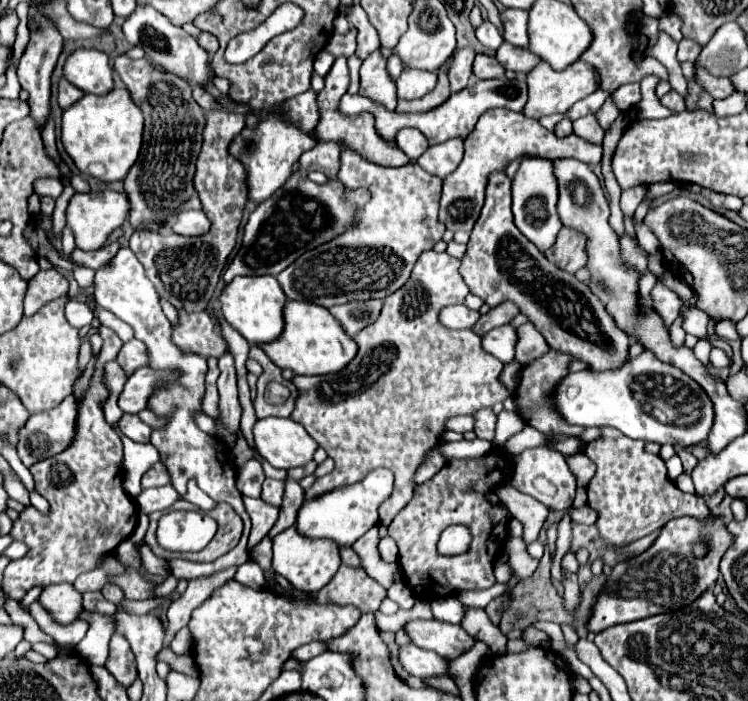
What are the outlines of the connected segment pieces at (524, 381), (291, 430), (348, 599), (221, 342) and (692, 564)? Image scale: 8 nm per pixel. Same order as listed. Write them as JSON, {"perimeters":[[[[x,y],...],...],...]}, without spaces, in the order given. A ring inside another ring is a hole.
{"perimeters":[[[[548,350],[544,356],[540,356],[538,360],[532,360],[530,364],[522,366],[520,370],[520,378],[518,378],[518,386],[512,394],[514,402],[516,402],[516,410],[520,414],[520,418],[534,426],[536,430],[544,432],[544,434],[552,434],[552,432],[562,432],[562,434],[572,434],[572,436],[580,436],[584,432],[582,426],[570,426],[562,414],[558,412],[556,408],[556,402],[554,402],[554,392],[556,392],[556,386],[560,384],[560,380],[570,372],[570,362],[572,362],[572,356],[570,354],[564,354],[564,352],[558,352],[558,350]]],[[[262,418],[254,424],[254,440],[256,448],[266,462],[274,468],[296,468],[306,466],[318,442],[302,428],[302,424],[290,418]]],[[[340,564],[334,578],[318,592],[284,590],[274,584],[274,594],[288,598],[290,602],[312,598],[316,604],[336,604],[336,606],[356,606],[360,612],[376,612],[386,598],[386,592],[376,580],[370,580],[360,568],[350,568]]],[[[178,310],[178,324],[172,326],[172,342],[182,352],[198,354],[204,360],[220,358],[228,352],[228,344],[214,326],[208,312]]],[[[712,516],[706,522],[710,524],[708,526],[710,556],[704,556],[702,560],[694,560],[690,556],[690,544],[694,544],[694,540],[702,536],[700,532],[704,524],[694,518],[676,518],[676,520],[670,520],[660,530],[658,538],[646,552],[618,562],[612,568],[610,576],[606,578],[606,584],[592,606],[592,612],[586,624],[588,632],[598,634],[616,624],[626,624],[626,622],[642,620],[654,614],[664,614],[664,612],[684,608],[692,604],[704,590],[708,590],[718,578],[720,558],[726,552],[726,548],[732,544],[732,536],[724,530],[720,518]]]]}

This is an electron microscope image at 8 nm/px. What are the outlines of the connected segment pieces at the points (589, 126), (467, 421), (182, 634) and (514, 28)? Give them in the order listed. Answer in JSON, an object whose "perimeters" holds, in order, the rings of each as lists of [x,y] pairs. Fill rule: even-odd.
{"perimeters":[[[[588,114],[588,116],[584,116],[584,118],[578,118],[578,120],[574,122],[574,132],[576,132],[580,138],[584,138],[584,140],[602,146],[604,130],[602,130],[600,124],[596,122],[596,116],[594,116],[594,114]]],[[[448,418],[446,420],[446,428],[452,430],[452,432],[464,434],[474,429],[474,420],[472,418]]],[[[187,626],[180,629],[172,638],[172,642],[170,642],[170,648],[174,653],[178,655],[182,655],[190,649],[192,645],[192,637],[191,632]]],[[[504,10],[500,14],[500,20],[504,24],[504,30],[502,30],[504,40],[512,46],[526,48],[528,46],[528,32],[526,32],[528,12],[526,10]]]]}

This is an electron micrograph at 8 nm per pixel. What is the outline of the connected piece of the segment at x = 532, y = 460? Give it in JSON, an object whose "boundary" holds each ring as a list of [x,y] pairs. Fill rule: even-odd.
{"boundary":[[[546,446],[524,450],[520,456],[514,458],[514,472],[510,476],[510,484],[516,490],[534,496],[536,500],[540,500],[542,504],[546,504],[548,508],[552,508],[556,512],[572,508],[572,502],[576,496],[576,476],[568,468],[566,456],[562,456],[560,452],[546,448]]]}

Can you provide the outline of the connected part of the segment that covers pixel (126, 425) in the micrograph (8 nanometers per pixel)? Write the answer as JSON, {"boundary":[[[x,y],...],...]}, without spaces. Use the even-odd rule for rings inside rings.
{"boundary":[[[124,414],[118,420],[118,428],[122,430],[124,436],[128,436],[134,442],[150,442],[150,426],[144,424],[136,414]]]}

